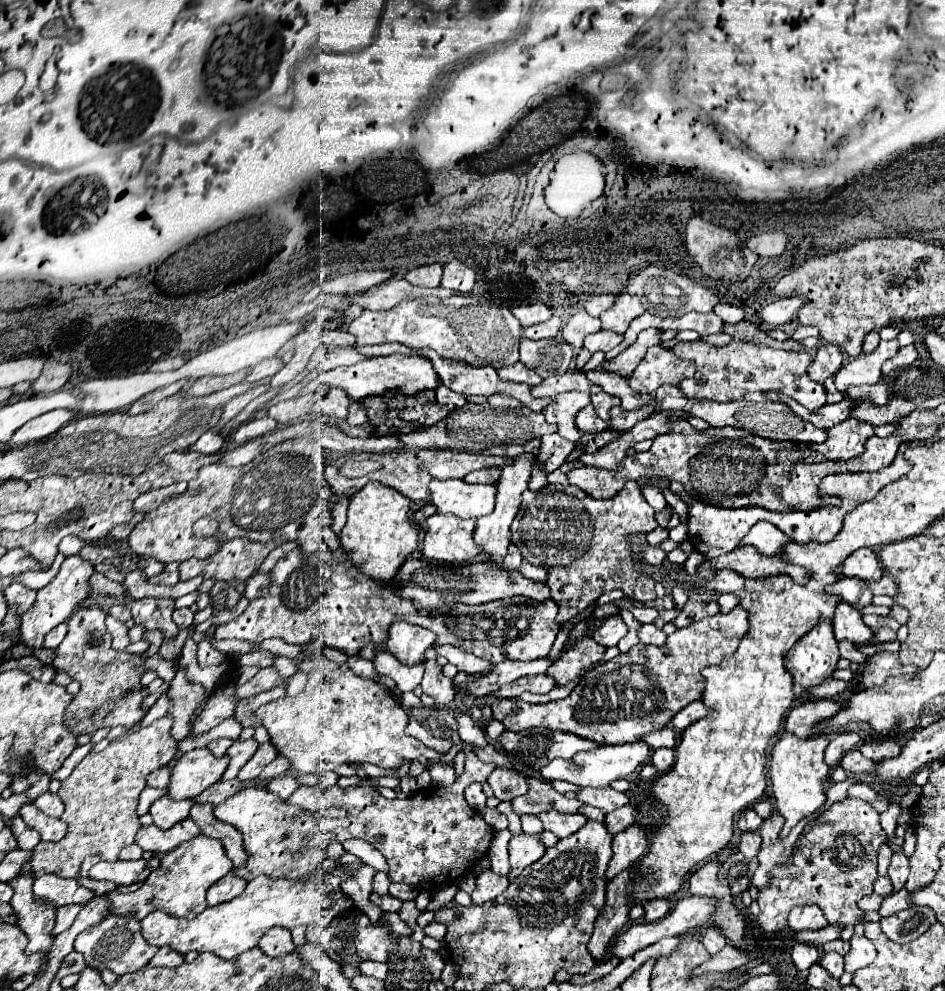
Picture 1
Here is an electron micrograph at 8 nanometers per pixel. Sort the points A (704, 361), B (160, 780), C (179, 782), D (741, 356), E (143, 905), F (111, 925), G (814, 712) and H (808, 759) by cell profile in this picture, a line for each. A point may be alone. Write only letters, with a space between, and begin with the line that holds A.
A D
B
C
E
F
G
H

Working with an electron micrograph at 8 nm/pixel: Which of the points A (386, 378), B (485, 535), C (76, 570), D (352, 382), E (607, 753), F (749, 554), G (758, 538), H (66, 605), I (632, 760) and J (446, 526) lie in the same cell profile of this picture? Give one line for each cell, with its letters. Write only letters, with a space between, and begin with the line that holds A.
A D
B
C H
E I
F
G
J

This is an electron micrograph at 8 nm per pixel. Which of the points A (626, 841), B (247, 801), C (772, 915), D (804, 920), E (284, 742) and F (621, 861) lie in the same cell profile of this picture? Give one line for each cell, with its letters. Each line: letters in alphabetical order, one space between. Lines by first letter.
A F
B
C
D
E

